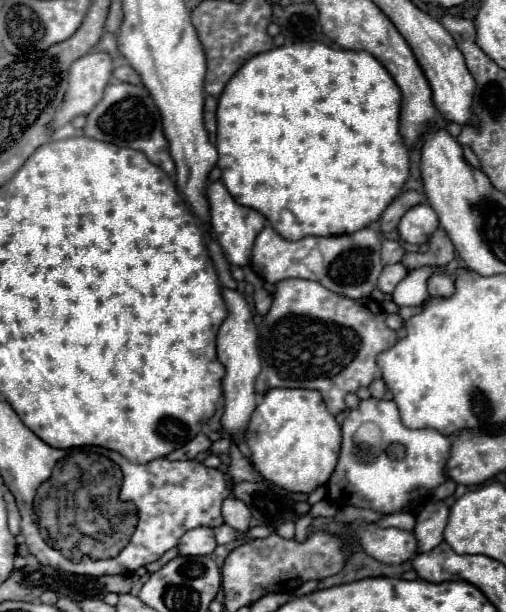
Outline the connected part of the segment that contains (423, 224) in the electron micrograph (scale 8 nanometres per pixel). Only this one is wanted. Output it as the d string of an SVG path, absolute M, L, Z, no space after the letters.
M428 203L414 205L404 213L398 225L398 233L406 243L426 243L438 229L438 217Z

